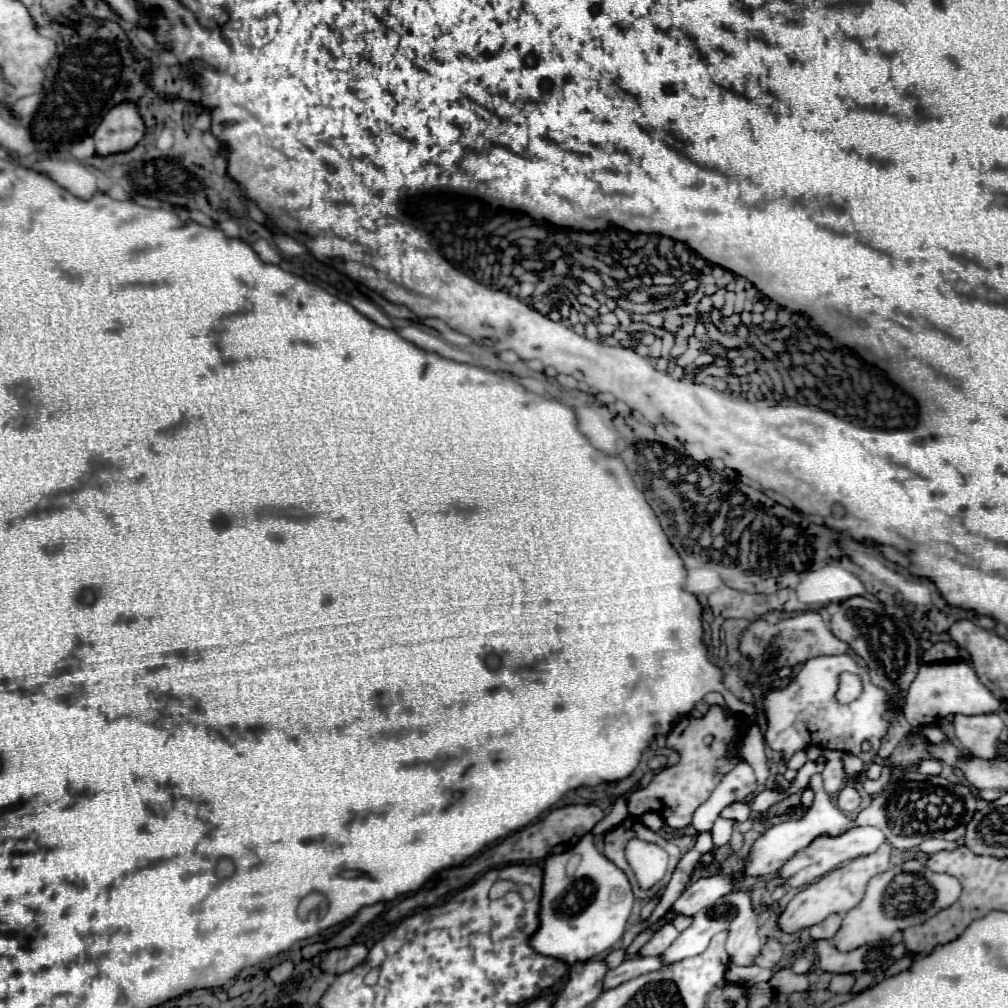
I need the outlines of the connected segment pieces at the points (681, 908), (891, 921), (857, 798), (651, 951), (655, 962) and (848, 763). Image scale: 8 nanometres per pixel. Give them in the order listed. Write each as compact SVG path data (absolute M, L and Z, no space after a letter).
M701 877L681 893L673 907L663 915L663 923L671 923L677 915L695 915L703 909L709 909L719 897L727 895L733 889L733 885L735 877Z
M917 859L905 861L903 865L879 873L869 881L865 899L845 915L839 933L833 937L833 945L839 951L851 951L867 943L885 941L895 931L903 931L907 927L925 923L941 909L955 903L959 895L961 895L961 883L957 881L957 877L945 873L933 873Z
M849 783L845 789L841 789L839 809L841 809L841 811L857 811L859 805L861 805L861 795L859 795L859 791L855 789L855 785Z
M665 925L655 933L655 937L643 945L639 955L661 955L675 939L679 937L679 931L673 925Z
M629 957L625 959L619 967L611 969L605 977L605 983L603 983L603 989L611 989L611 987L617 987L629 979L635 979L639 975L645 975L645 973L651 973L651 971L657 971L661 969L665 963L661 957Z
M843 753L843 768L845 769L845 773L847 773L847 777L849 779L857 779L857 775L861 773L861 771L865 771L865 765L863 765L863 761L859 759L859 757L855 757L855 755L851 755L851 753Z

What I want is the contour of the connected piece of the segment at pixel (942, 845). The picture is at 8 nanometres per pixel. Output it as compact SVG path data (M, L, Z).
M929 837L927 841L923 841L923 843L919 845L919 849L921 849L923 853L927 853L927 855L937 853L937 851L943 851L943 849L953 849L953 847L955 847L953 841L943 841L943 839L935 839L935 837Z

